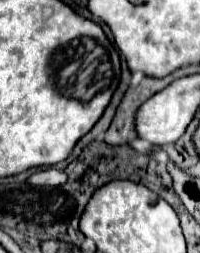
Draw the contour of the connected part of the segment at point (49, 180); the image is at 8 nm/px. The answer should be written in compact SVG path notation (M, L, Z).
M48 168L48 170L34 172L26 182L30 182L32 186L58 186L58 184L66 182L66 174L58 172L56 168Z

